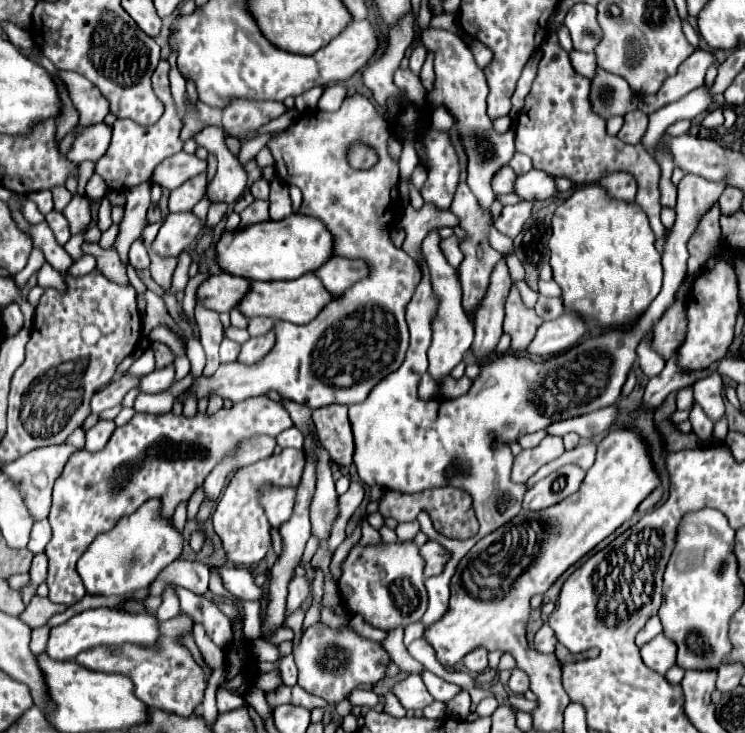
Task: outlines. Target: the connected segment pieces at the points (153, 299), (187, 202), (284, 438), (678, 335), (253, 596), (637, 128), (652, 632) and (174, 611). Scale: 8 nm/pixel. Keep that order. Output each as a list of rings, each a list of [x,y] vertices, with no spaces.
[[[146,291],[144,299],[146,299],[146,313],[144,313],[144,319],[142,319],[142,333],[148,335],[156,325],[164,323],[164,325],[170,325],[184,339],[184,333],[178,329],[178,325],[168,315],[164,301],[156,293],[152,293],[152,291]]]
[[[206,173],[196,175],[194,179],[186,181],[184,185],[180,185],[178,189],[174,189],[170,193],[170,201],[168,201],[168,209],[170,213],[184,213],[184,211],[192,211],[192,207],[202,201],[206,195]]]
[[[290,427],[290,429],[286,429],[286,431],[282,431],[278,437],[276,437],[276,441],[278,441],[278,445],[282,447],[282,449],[286,449],[286,447],[294,447],[294,449],[302,449],[302,433],[296,429],[296,427]]]
[[[678,301],[672,305],[666,315],[658,321],[652,333],[652,345],[664,359],[668,359],[682,343],[686,337],[686,305]]]
[[[224,567],[224,569],[218,569],[222,581],[224,581],[224,587],[238,599],[242,601],[264,601],[266,595],[264,591],[254,583],[254,575],[248,571],[248,569],[232,569],[232,567]]]
[[[640,109],[636,111],[630,111],[626,117],[624,117],[624,125],[618,133],[618,139],[624,141],[624,143],[640,143],[644,131],[646,131],[646,125],[648,125],[648,115]]]
[[[652,617],[644,627],[642,627],[642,631],[636,635],[636,645],[638,647],[642,647],[644,643],[648,643],[650,639],[654,639],[656,635],[660,635],[662,633],[662,625],[660,625],[660,619],[658,617]]]
[[[170,587],[164,589],[164,593],[162,593],[162,605],[160,605],[160,609],[156,611],[156,615],[158,615],[160,621],[174,619],[174,617],[180,615],[180,603],[178,603],[178,597],[172,593]]]

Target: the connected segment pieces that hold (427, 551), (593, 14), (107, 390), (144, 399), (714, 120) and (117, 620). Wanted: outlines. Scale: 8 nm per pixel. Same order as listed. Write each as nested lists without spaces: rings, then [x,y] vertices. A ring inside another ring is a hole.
[[[428,541],[420,547],[422,557],[426,559],[426,577],[436,577],[444,571],[446,563],[450,561],[450,551],[446,551],[438,541]]]
[[[576,3],[566,13],[564,25],[572,35],[576,51],[594,51],[594,47],[602,41],[602,29],[598,25],[598,11],[594,5]]]
[[[122,375],[122,377],[116,377],[114,381],[110,381],[104,389],[100,389],[90,401],[90,411],[92,413],[102,413],[104,409],[110,409],[110,407],[116,407],[122,403],[124,395],[138,387],[138,381],[140,379],[134,379],[134,377],[128,377],[128,375]]]
[[[188,374],[184,381],[180,381],[174,389],[166,389],[162,393],[156,393],[156,395],[146,395],[146,393],[140,393],[134,401],[134,411],[144,411],[144,413],[164,413],[168,409],[172,409],[172,403],[174,403],[174,397],[180,395],[190,383],[193,382],[192,376]]]
[[[712,109],[706,113],[704,121],[702,121],[702,127],[704,129],[716,129],[724,123],[724,115],[722,115],[722,109]]]
[[[100,607],[100,609],[88,609],[82,611],[78,615],[74,615],[72,619],[68,619],[66,623],[52,627],[50,629],[50,639],[46,645],[46,655],[56,659],[56,661],[72,661],[80,651],[86,651],[90,647],[96,645],[118,645],[118,643],[138,643],[138,645],[146,645],[152,647],[156,643],[158,637],[158,619],[156,615],[150,613],[124,613],[124,611],[116,611],[116,609],[108,609],[108,607]]]

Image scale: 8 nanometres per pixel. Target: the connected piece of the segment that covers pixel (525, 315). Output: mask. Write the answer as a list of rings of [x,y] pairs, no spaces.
[[[512,287],[506,299],[506,317],[504,317],[504,333],[508,333],[512,339],[510,351],[512,353],[522,351],[530,343],[530,339],[534,339],[536,329],[540,325],[542,319],[536,315],[536,311],[524,307],[518,289]]]

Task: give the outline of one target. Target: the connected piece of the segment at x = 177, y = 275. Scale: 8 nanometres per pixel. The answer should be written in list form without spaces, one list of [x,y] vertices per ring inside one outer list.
[[[189,249],[182,252],[178,258],[181,259],[178,259],[177,267],[172,278],[172,289],[167,292],[169,294],[176,294],[178,291],[185,289],[189,281],[188,271],[192,263]]]

